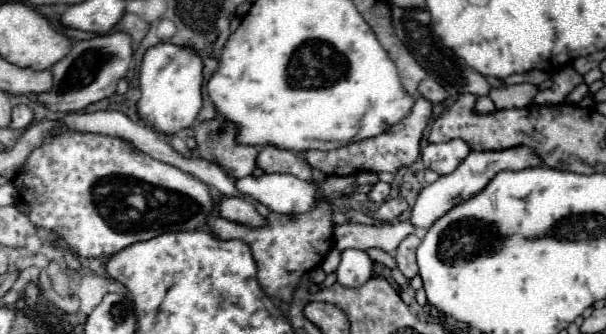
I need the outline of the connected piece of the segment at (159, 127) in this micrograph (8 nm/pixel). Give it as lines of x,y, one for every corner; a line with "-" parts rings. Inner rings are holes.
161,42
147,50
141,72
139,72
139,88
141,98
137,102
137,114
145,126
155,128
159,134
177,134
189,128
203,104
201,98
203,84
203,62
199,54
191,48
181,48
171,42

